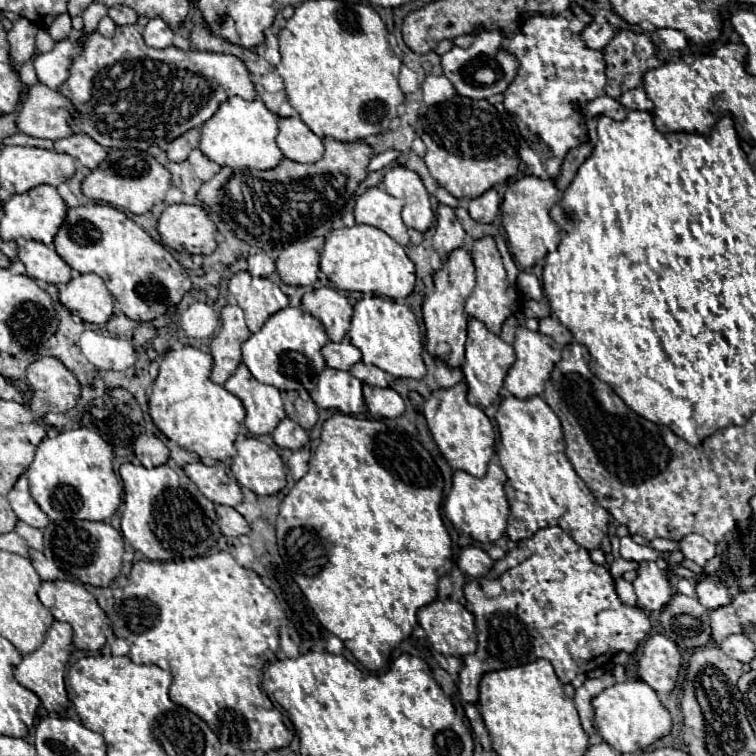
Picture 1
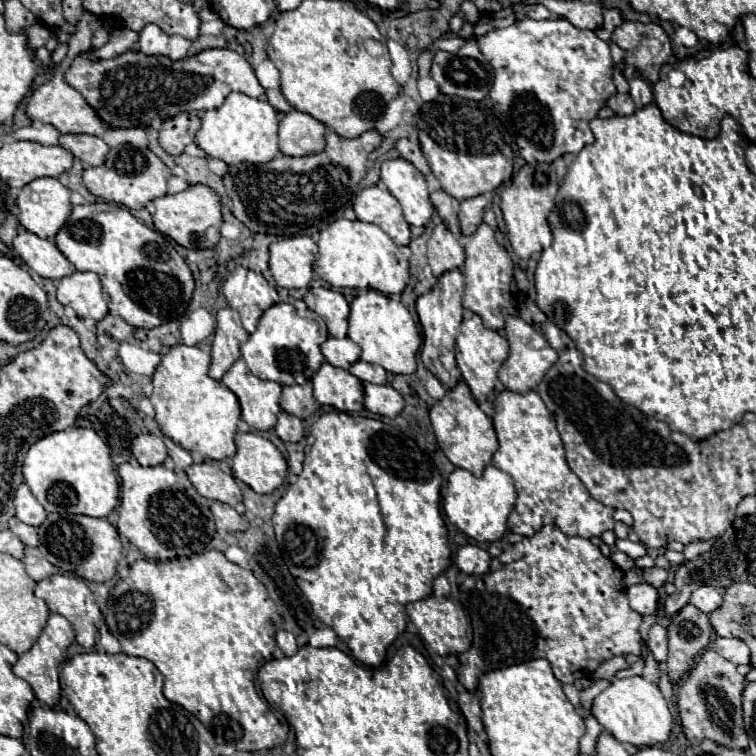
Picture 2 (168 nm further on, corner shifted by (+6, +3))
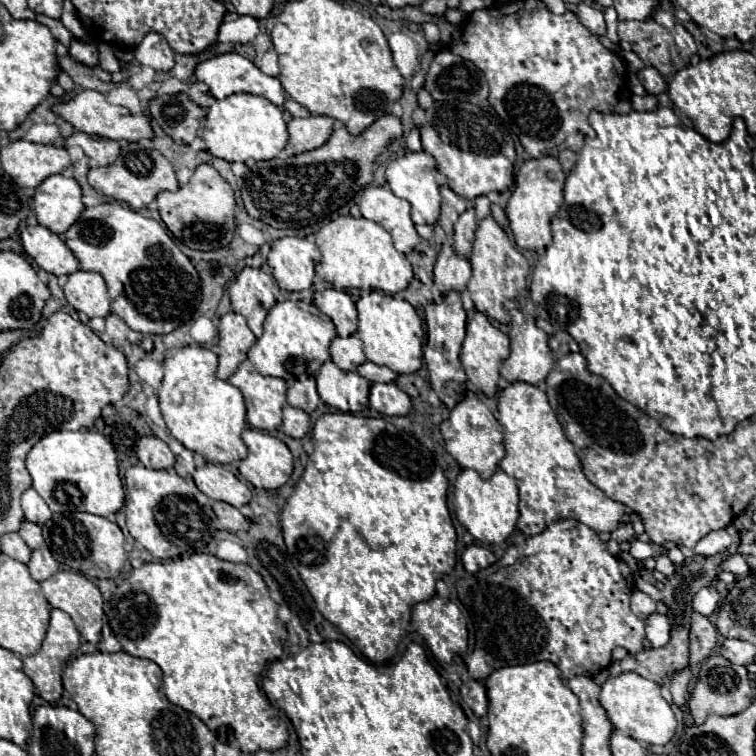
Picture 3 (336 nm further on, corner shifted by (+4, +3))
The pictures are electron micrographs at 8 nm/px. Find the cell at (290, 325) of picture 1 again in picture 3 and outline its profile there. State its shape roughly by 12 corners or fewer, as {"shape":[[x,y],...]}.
{"shape":[[295,301],[269,311],[247,355],[261,375],[311,377],[335,325]]}

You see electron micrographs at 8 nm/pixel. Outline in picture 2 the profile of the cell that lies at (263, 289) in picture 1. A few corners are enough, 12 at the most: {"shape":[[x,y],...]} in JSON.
{"shape":[[233,269],[223,283],[227,305],[249,333],[279,301],[261,273]]}

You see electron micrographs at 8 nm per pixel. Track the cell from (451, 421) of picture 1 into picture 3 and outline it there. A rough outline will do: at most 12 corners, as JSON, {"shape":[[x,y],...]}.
{"shape":[[469,391],[441,433],[463,469],[489,479],[505,455],[503,427]]}

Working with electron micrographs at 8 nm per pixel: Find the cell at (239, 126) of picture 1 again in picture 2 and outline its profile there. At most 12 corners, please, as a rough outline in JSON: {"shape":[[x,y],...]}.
{"shape":[[229,93],[201,115],[207,157],[269,163],[279,113],[265,99]]}

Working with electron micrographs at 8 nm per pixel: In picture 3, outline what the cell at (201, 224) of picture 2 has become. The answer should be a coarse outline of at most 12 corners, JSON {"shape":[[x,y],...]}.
{"shape":[[211,165],[159,193],[167,229],[213,251],[237,233],[235,191]]}

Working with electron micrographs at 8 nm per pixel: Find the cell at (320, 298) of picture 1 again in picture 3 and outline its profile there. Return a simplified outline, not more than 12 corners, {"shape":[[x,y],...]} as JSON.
{"shape":[[341,289],[315,293],[341,337],[357,331],[357,309]]}

